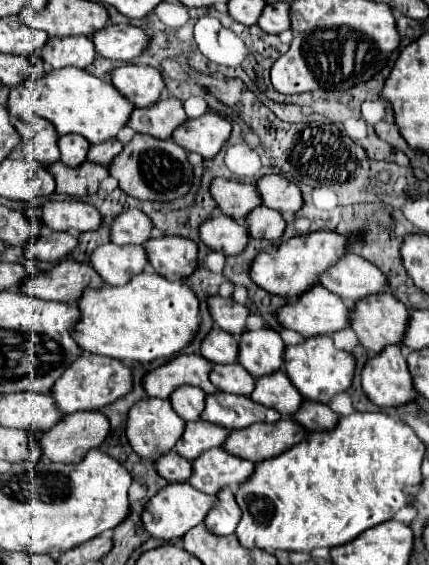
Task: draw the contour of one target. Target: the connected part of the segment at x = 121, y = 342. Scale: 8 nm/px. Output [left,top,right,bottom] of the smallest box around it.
[72,270,200,362]

